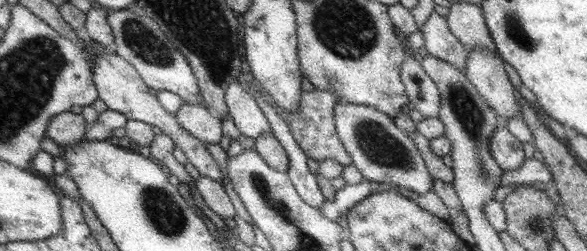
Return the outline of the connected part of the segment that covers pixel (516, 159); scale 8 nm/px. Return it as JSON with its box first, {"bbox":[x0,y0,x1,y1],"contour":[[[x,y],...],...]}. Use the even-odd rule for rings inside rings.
{"bbox":[490,124,525,172],"contour":[[[503,124],[493,132],[490,141],[493,157],[503,172],[514,171],[525,161],[524,144]]]}

